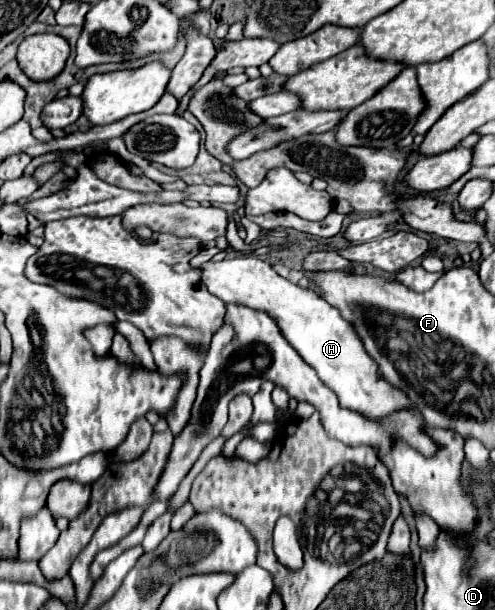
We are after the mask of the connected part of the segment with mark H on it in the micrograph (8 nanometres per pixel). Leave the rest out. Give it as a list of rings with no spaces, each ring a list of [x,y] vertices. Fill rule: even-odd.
[[[254,256],[224,258],[218,262],[204,262],[198,266],[202,270],[202,282],[208,290],[218,296],[224,304],[240,304],[254,310],[262,310],[276,318],[288,344],[310,364],[320,380],[338,396],[342,408],[356,410],[368,418],[386,418],[398,410],[410,408],[408,396],[382,380],[378,364],[366,354],[360,338],[354,334],[350,324],[340,318],[340,312],[326,304],[316,292],[302,290],[300,286],[278,276],[272,266]]]

